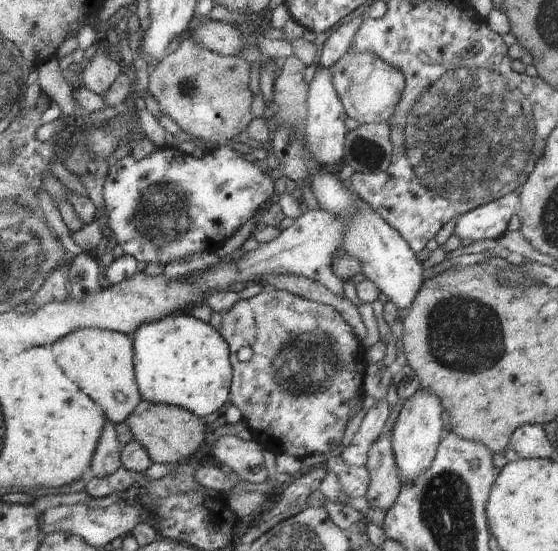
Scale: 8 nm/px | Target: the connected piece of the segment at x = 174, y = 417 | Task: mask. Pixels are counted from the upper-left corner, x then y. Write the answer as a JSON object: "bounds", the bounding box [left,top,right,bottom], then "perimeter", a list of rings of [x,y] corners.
{"bounds":[125,400,207,463],"perimeter":[[[140,400],[136,409],[125,419],[133,433],[133,439],[148,452],[153,462],[181,463],[207,450],[205,419],[190,410],[168,404],[155,404]]]}

